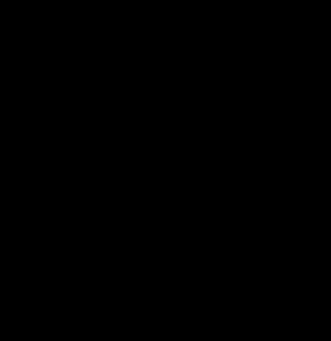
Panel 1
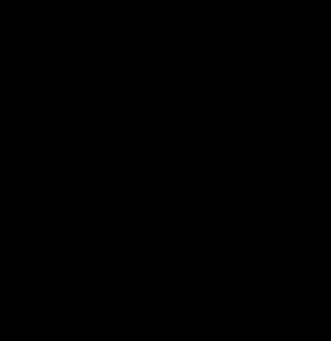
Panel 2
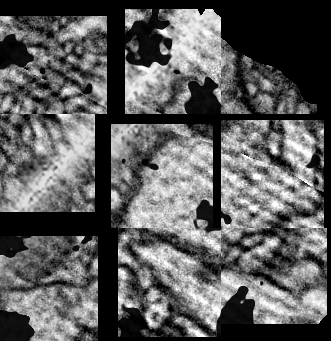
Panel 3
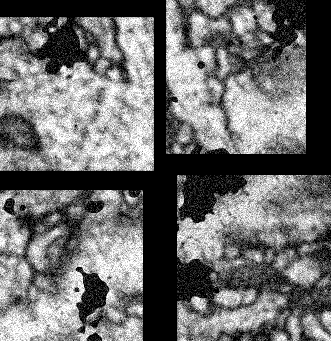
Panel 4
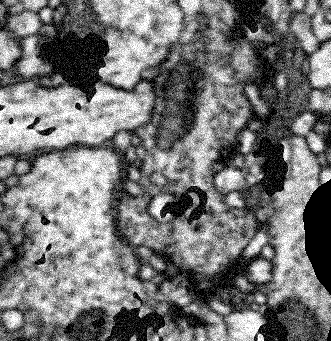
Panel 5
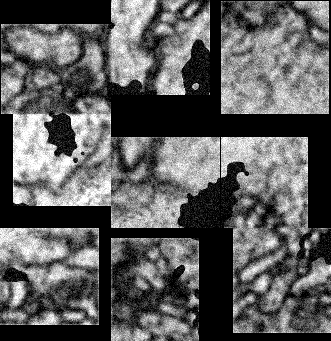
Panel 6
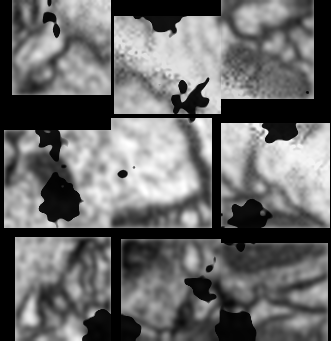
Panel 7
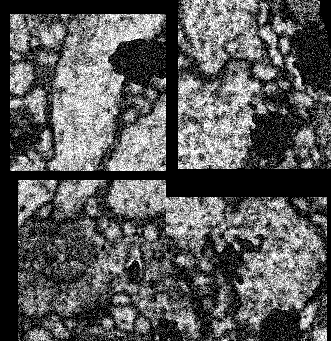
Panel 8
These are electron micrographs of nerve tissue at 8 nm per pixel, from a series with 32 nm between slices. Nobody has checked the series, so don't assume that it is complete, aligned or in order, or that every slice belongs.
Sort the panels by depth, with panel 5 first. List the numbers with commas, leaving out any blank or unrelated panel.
5, 4, 8, 7, 6, 3

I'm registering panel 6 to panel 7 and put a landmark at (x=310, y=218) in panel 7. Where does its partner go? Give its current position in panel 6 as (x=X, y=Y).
(x=78, y=169)

